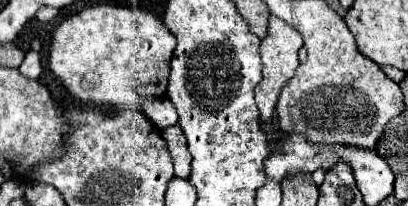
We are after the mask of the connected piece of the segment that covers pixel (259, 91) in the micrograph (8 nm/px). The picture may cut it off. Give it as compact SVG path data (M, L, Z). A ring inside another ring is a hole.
M270 17L268 25L268 37L260 41L260 55L262 55L262 65L264 65L264 79L256 87L256 105L260 111L260 123L268 123L272 119L272 113L276 109L278 95L282 87L288 83L288 79L294 75L298 67L298 49L302 47L302 37L296 29L292 29L288 23L284 23L278 17Z

